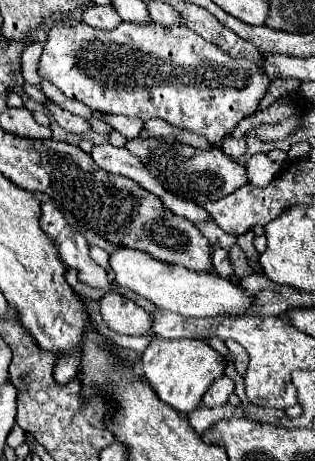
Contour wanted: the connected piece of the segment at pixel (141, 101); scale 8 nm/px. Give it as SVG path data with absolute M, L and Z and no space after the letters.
M60 17L48 31L48 39L38 61L38 75L54 83L64 95L76 97L94 111L138 117L142 121L152 117L164 119L178 129L202 135L210 145L220 143L240 119L252 115L270 87L270 79L254 63L232 59L214 43L204 41L186 27L164 27L154 21L122 21L118 27L106 31L70 17Z

